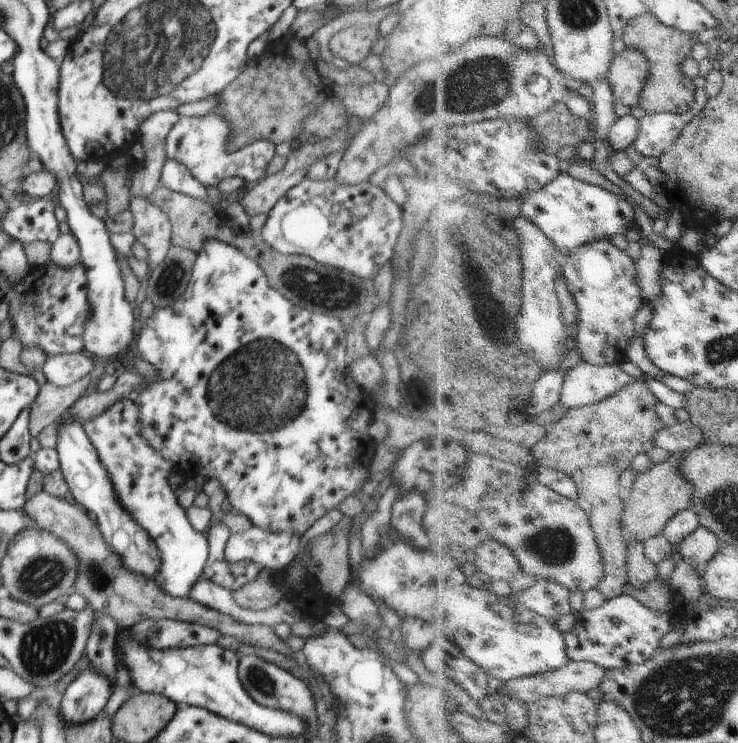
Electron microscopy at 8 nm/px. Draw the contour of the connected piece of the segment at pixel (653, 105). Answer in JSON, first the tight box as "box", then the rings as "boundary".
{"box":[624,12,700,115],"boundary":[[[650,12],[642,14],[636,18],[633,18],[632,22],[626,31],[624,38],[626,46],[628,48],[638,48],[648,56],[650,59],[650,76],[644,86],[644,90],[641,94],[640,106],[648,115],[656,114],[659,112],[669,113],[686,113],[688,112],[696,100],[697,89],[696,82],[690,80],[688,76],[685,76],[684,70],[682,70],[682,64],[686,58],[690,58],[694,48],[700,44],[699,34],[684,32],[678,28],[668,26],[664,24],[660,18],[650,15]]]}

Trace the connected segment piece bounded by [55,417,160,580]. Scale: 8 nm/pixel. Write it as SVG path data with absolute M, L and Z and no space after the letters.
M68 418L60 422L58 428L58 440L55 446L60 461L60 472L64 475L69 488L69 498L89 510L96 516L96 522L100 526L100 532L112 552L120 557L122 566L126 570L134 570L134 574L148 576L150 580L158 578L158 548L152 542L152 538L142 530L138 522L134 522L124 506L120 502L114 502L114 486L106 474L106 466L100 464L100 458L86 431L76 418Z

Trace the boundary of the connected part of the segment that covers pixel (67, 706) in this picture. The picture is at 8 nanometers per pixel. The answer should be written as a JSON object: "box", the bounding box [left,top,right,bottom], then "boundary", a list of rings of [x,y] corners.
{"box":[58,666,112,724],"boundary":[[[86,666],[76,678],[71,680],[65,690],[58,707],[58,710],[61,711],[62,720],[66,724],[86,724],[86,722],[94,720],[103,712],[112,692],[112,682],[106,676],[102,676],[94,666]]]}

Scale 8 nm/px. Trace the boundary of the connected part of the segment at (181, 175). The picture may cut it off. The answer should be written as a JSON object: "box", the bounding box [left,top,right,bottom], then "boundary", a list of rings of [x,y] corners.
{"box":[160,159,206,200],"boundary":[[[166,159],[161,171],[160,186],[184,193],[198,200],[206,200],[206,187],[191,174],[190,168],[178,160]]]}

